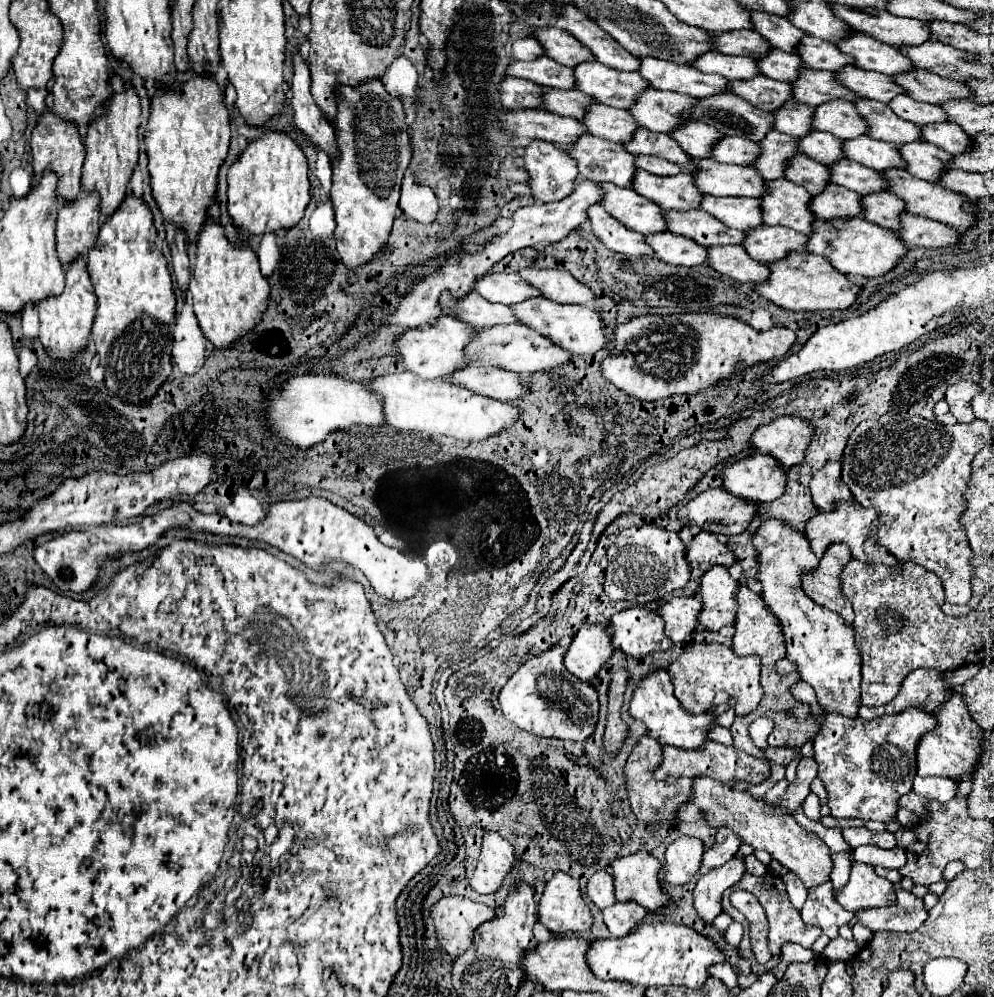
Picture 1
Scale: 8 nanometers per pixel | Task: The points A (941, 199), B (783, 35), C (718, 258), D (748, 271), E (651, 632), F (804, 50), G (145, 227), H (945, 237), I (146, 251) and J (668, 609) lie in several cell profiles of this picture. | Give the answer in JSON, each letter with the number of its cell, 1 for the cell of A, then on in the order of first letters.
{"A":1,"B":2,"C":3,"D":3,"E":4,"F":5,"G":6,"H":7,"I":6,"J":8}

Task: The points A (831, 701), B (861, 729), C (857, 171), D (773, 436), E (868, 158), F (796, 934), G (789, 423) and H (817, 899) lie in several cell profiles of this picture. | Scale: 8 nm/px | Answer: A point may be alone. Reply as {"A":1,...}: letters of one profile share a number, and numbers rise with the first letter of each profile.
{"A":1,"B":2,"C":3,"D":4,"E":5,"F":6,"G":4,"H":7}

